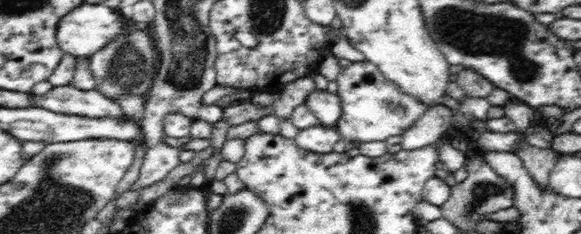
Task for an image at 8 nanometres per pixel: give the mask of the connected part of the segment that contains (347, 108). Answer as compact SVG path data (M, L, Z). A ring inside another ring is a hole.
M367 60L352 62L344 67L336 81L342 114L334 129L346 143L379 142L391 136L402 136L430 109L418 99L406 96L395 82L388 80L374 63Z

